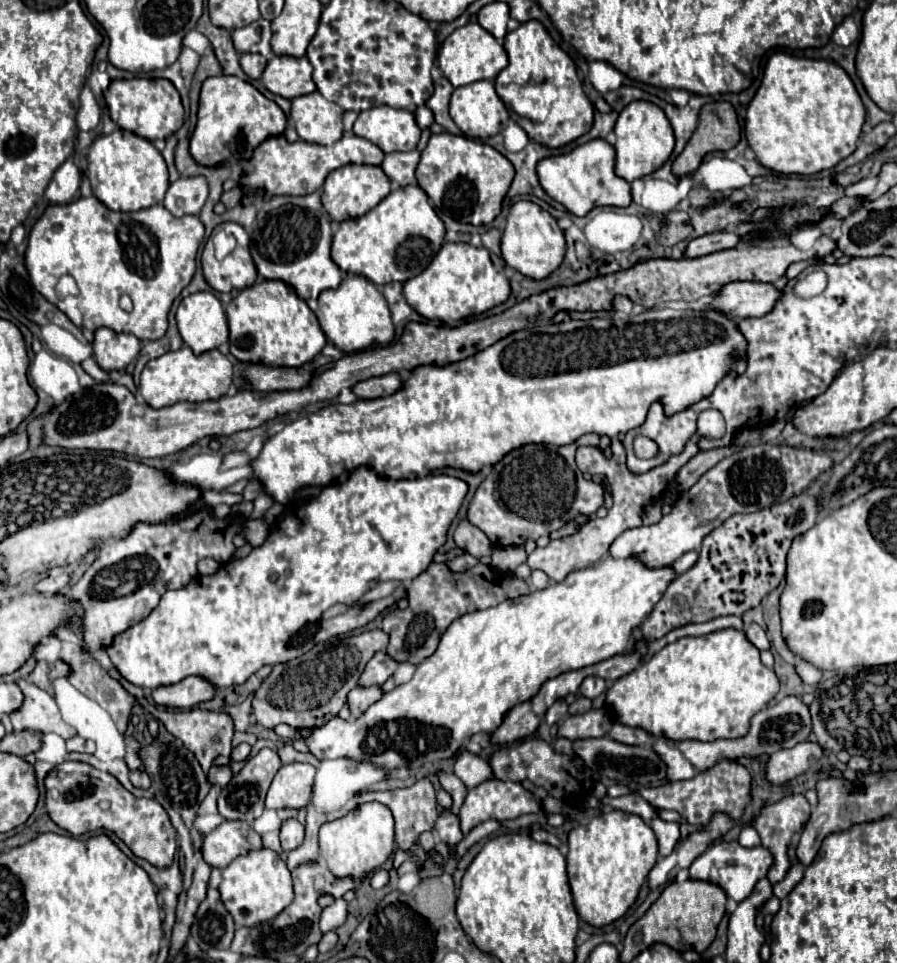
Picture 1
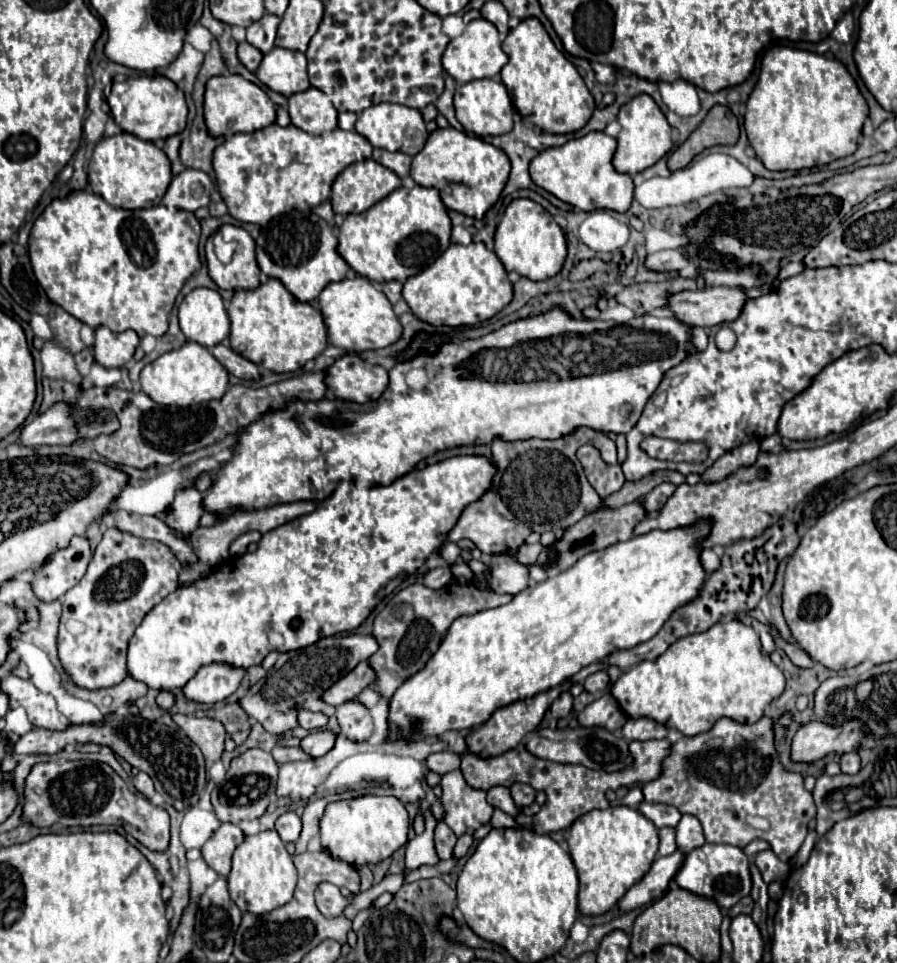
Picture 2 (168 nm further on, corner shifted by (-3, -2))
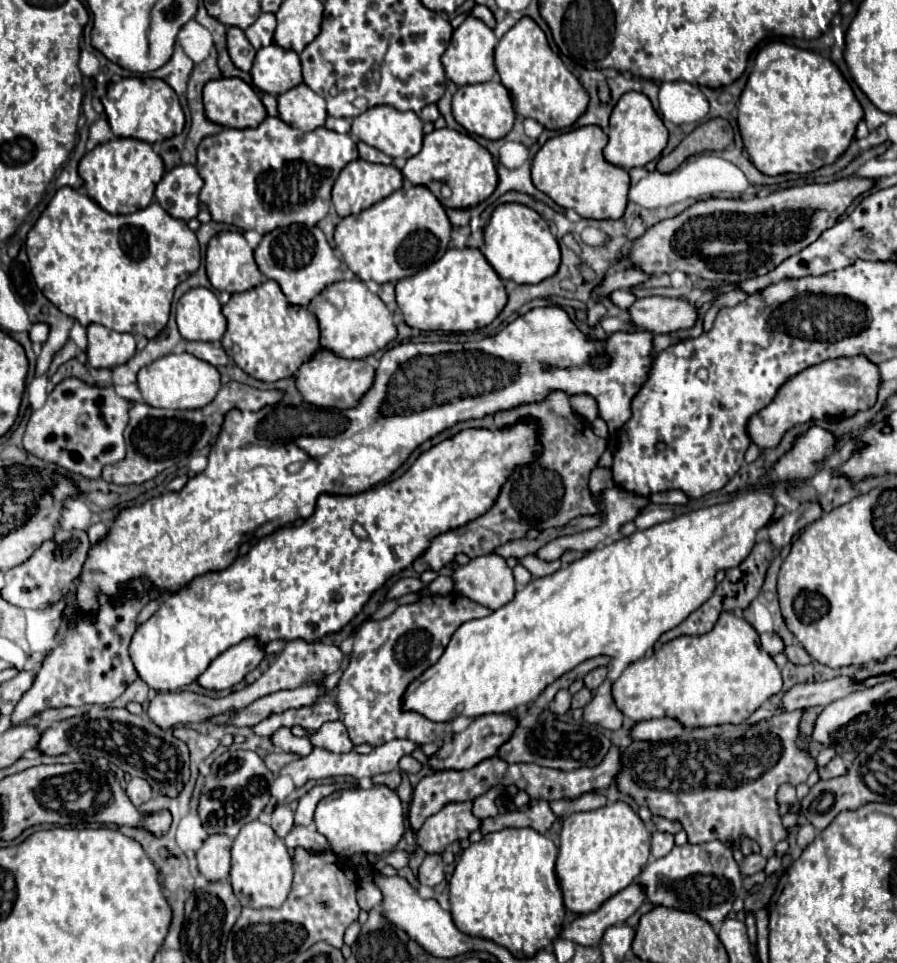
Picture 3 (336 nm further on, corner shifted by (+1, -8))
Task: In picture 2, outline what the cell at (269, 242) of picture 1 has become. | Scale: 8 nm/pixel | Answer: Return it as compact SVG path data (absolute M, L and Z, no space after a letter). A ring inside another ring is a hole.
M292 210L274 218L256 240L256 260L260 270L278 278L300 302L310 302L318 298L326 284L344 280L348 272L346 260L338 254L338 238L332 228L314 212Z

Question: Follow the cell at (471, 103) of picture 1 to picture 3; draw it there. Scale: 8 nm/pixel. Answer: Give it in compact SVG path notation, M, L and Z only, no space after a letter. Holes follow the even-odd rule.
M498 80L484 82L484 84L472 84L472 86L460 86L452 100L452 114L456 122L462 128L466 128L466 132L488 138L488 140L504 138L512 130L512 124L516 118L512 98L508 90L502 86L502 82Z

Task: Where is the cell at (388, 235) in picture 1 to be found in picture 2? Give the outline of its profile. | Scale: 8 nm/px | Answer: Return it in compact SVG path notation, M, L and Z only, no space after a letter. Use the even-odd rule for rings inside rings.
M396 188L378 204L360 214L348 214L338 234L340 256L364 278L374 282L406 282L430 266L450 242L450 216L436 188Z

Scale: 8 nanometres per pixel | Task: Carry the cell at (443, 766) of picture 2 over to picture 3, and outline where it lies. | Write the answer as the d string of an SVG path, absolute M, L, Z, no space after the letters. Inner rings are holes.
M404 756L398 766L400 766L400 770L406 772L406 774L418 774L418 772L422 770L422 764L420 764L414 756Z

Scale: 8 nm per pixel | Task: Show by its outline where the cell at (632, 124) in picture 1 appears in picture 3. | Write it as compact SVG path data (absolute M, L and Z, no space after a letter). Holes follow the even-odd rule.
M628 92L620 98L620 102L614 106L610 116L610 132L608 132L608 144L604 148L604 158L624 170L632 170L638 166L646 166L652 160L658 160L662 150L668 142L668 130L662 124L660 116L652 108L646 94L640 92Z

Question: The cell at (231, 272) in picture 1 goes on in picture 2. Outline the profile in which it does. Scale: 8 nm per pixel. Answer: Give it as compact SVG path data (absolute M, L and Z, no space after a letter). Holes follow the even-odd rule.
M224 224L220 228L220 232L226 240L236 240L238 248L236 248L232 260L228 264L222 264L214 254L212 240L208 238L208 242L206 242L206 262L208 262L210 278L222 290L256 288L260 284L260 268L256 264L252 236L244 228L232 226L232 224Z

